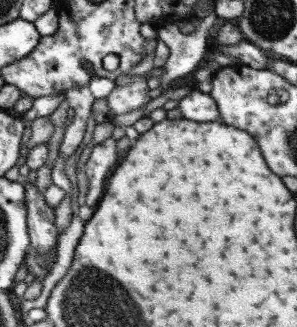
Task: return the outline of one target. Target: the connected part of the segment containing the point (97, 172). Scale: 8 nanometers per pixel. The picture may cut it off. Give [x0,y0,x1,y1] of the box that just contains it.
[84,137,117,205]

